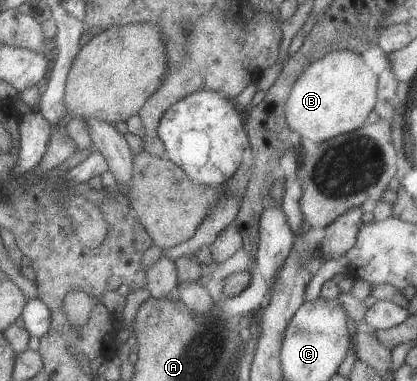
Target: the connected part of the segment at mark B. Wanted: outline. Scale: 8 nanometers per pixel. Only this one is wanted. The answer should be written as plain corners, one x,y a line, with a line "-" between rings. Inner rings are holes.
379,45
361,54
352,50
333,51
312,63
300,74
286,102
285,118
296,139
306,137
319,144
367,124
366,119
377,102
378,76
388,67
392,68
389,54

